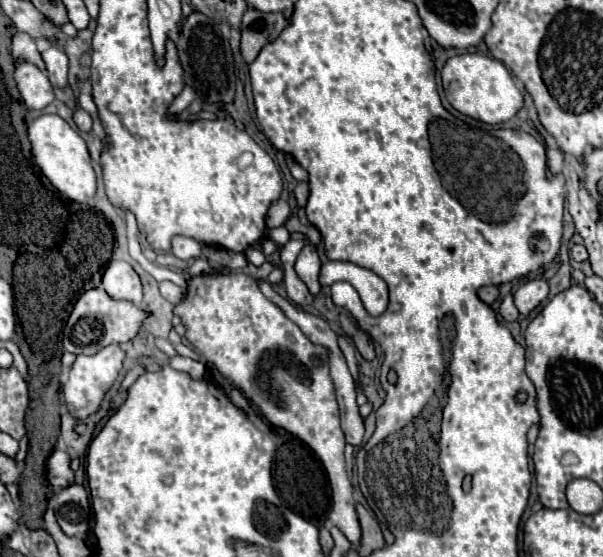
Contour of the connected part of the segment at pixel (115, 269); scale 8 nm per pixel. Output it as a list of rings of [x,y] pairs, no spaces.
[[[110,261],[104,275],[102,275],[102,287],[112,299],[124,299],[134,305],[140,305],[142,301],[142,283],[136,271],[126,261]]]

